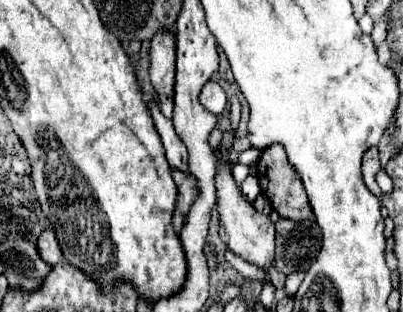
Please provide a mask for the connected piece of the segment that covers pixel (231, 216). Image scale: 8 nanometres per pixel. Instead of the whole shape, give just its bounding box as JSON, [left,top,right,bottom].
[216,153,276,281]

